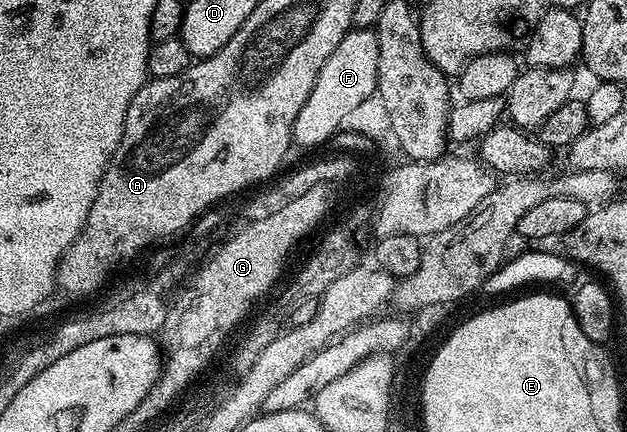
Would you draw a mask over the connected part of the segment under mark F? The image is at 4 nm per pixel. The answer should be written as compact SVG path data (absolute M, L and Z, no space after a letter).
M355 27L330 51L330 59L322 63L322 71L318 71L314 87L292 124L292 140L297 146L312 149L330 140L339 129L341 132L350 112L359 109L377 92L378 53L375 30Z

